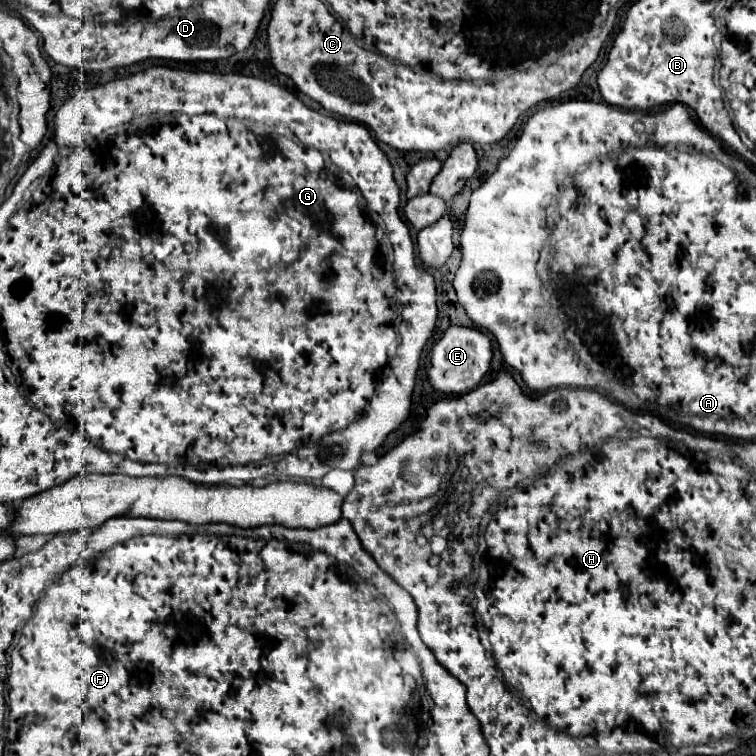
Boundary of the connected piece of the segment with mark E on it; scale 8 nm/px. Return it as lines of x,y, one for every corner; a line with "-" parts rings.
452,325
444,331
442,339
434,343
432,347
432,359
430,359
430,369
428,369
428,379
436,391
442,391
446,395
458,395
464,391
472,391
478,387
482,377
488,373
490,363
492,363
492,339
478,331
476,327
462,327
462,325

